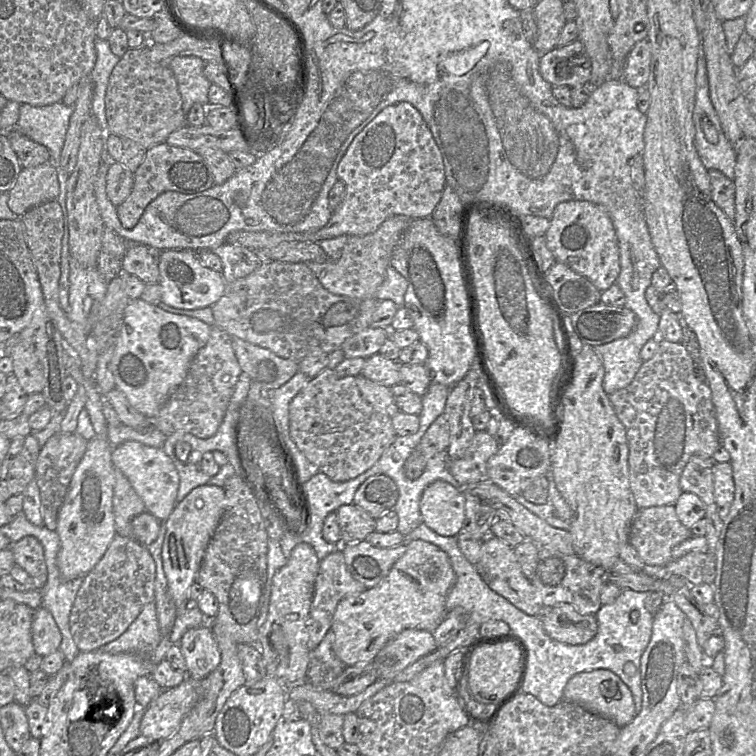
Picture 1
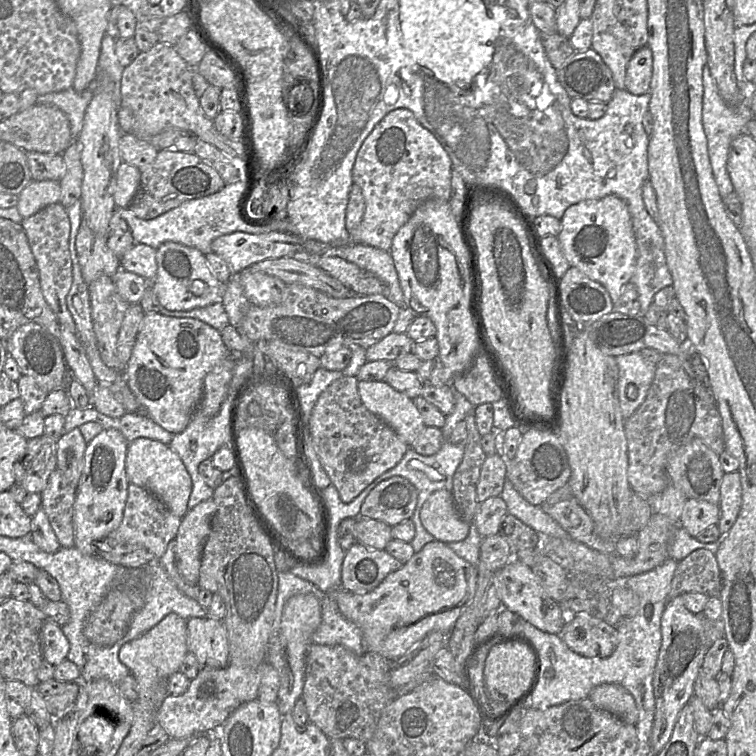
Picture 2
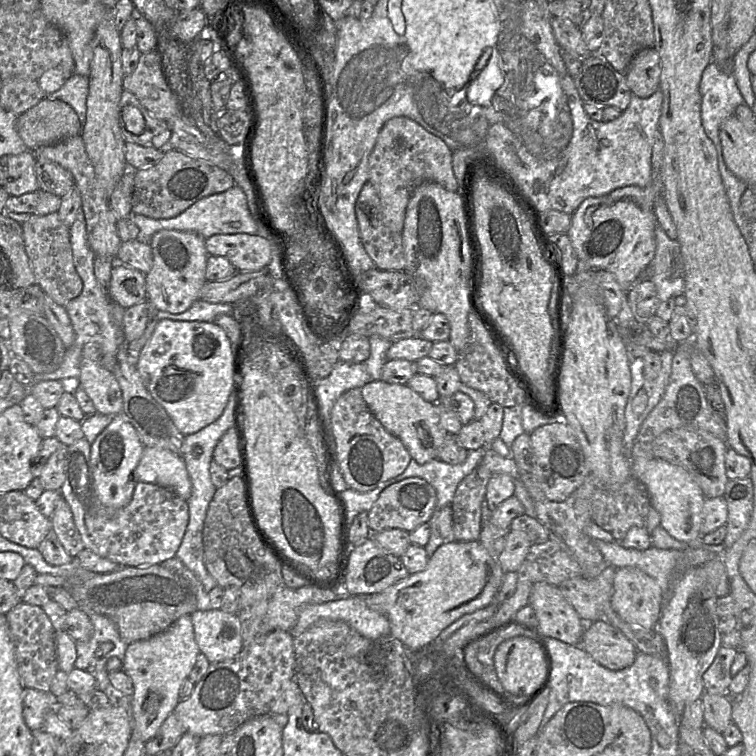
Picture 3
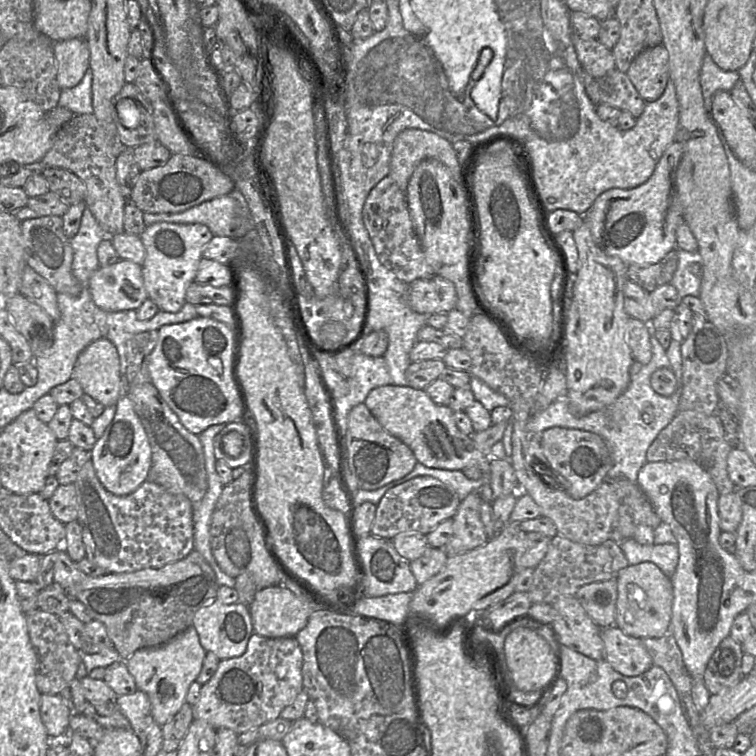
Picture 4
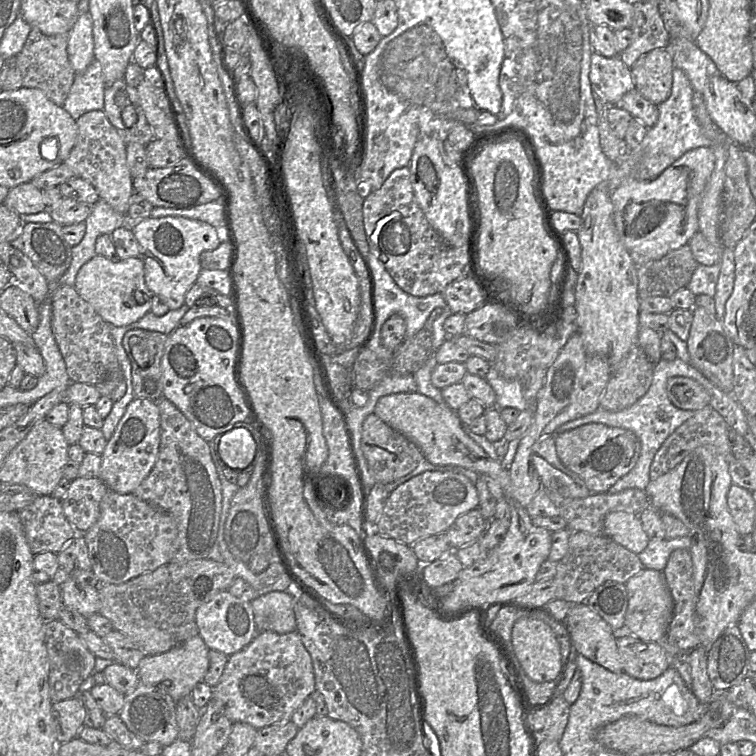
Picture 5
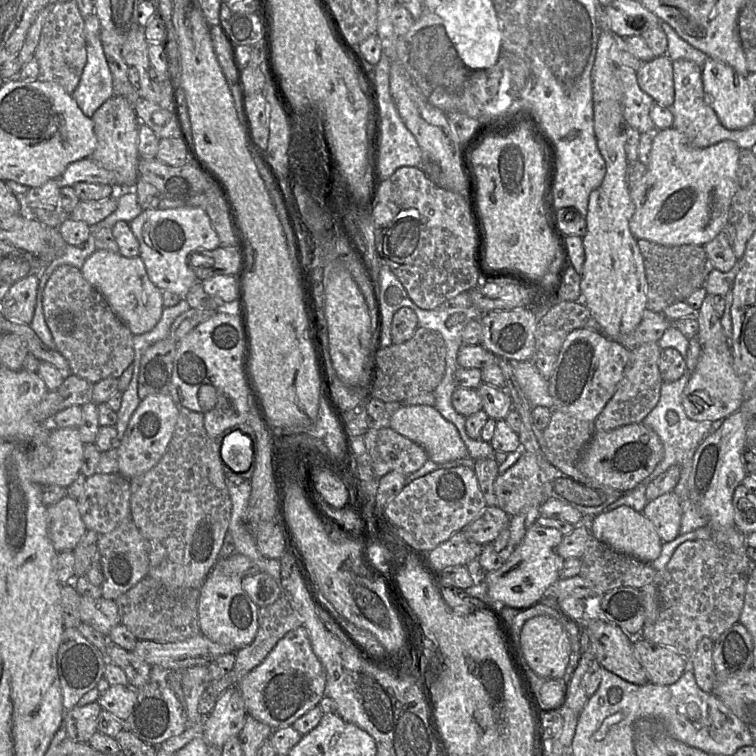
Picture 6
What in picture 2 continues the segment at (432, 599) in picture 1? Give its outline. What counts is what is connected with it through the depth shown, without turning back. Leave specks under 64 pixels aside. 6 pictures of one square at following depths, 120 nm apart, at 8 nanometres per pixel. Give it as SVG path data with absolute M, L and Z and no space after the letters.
M434 540L424 545L400 569L389 573L377 587L368 592L353 593L339 588L327 593L337 602L341 614L361 630L366 652L378 653L389 660L396 660L429 633L450 633L458 618L472 603L477 580L476 565L459 557L447 544Z

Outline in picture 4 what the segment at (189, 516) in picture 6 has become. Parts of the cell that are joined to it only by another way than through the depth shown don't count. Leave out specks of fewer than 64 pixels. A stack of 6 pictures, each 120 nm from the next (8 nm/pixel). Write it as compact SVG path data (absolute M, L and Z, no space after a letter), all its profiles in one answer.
M152 383L130 385L126 396L133 403L151 447L152 466L147 481L162 486L170 493L185 495L192 505L198 503L208 488L204 452L199 437L183 426Z

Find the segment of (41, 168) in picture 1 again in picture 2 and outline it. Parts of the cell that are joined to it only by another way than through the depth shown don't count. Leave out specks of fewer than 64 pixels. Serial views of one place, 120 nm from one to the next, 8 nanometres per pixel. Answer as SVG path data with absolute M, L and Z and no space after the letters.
M32 180L18 195L16 208L23 218L27 218L51 204L60 203L60 197L58 181Z

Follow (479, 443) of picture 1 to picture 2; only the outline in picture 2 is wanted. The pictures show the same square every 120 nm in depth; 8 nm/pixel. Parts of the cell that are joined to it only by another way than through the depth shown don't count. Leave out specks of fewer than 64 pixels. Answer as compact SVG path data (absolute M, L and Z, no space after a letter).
M498 454L487 456L480 472L477 484L477 501L501 495L507 479L508 462Z

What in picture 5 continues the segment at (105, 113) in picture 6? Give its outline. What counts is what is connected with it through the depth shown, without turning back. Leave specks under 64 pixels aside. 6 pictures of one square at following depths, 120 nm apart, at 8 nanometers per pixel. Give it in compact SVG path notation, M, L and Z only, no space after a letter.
M103 110L83 114L76 120L76 124L76 143L62 164L66 164L76 177L89 181L97 190L100 199L116 212L126 215L130 197L134 193L133 178L127 166L127 143L109 122Z

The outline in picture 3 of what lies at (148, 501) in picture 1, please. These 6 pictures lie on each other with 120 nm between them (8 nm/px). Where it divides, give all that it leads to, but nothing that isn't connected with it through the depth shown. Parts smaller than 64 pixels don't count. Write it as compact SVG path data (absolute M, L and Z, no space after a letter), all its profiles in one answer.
M145 446L133 477L136 482L168 488L184 501L191 496L192 484L186 465L182 457L169 450Z

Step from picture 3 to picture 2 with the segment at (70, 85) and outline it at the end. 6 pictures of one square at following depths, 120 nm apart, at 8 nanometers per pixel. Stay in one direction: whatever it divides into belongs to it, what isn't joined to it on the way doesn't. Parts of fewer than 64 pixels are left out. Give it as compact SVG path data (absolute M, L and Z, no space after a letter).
M71 87L67 90L39 95L36 103L54 105L62 110L69 119L73 137L77 138L83 127L85 111L92 97L92 88L77 92Z

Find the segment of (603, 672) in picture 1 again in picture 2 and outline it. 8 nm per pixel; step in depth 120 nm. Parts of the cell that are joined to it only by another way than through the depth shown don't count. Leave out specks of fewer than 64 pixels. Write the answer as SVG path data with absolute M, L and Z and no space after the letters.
M620 684L598 685L591 690L588 699L598 708L616 715L627 723L635 725L638 721L635 699Z

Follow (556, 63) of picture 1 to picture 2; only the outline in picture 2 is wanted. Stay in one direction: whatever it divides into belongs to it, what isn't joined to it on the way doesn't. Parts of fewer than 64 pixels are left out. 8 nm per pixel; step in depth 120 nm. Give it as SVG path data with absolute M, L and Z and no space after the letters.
M592 47L576 51L556 74L571 98L607 103L616 90L611 70Z

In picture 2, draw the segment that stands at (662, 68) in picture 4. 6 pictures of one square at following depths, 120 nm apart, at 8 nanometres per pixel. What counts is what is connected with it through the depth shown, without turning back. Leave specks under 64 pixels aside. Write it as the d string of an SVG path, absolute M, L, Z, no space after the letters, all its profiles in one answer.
M648 45L642 46L627 64L624 89L635 95L649 93L652 67L651 48Z

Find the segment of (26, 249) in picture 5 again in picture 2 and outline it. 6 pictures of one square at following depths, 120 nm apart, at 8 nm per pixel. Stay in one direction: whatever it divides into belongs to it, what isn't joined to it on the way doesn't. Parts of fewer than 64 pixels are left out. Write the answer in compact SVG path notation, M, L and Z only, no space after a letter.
M54 203L30 217L23 218L21 225L38 268L40 287L45 301L57 317L61 328L77 334L75 322L66 304L66 297L73 283L69 251L71 224L67 210L60 203Z

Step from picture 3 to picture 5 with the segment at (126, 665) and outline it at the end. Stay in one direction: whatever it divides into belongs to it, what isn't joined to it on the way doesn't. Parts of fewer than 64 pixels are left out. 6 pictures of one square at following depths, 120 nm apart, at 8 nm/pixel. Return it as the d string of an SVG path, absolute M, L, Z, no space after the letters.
M199 635L177 645L167 652L146 655L136 668L139 680L147 685L164 688L177 703L182 697L191 694L203 678L209 667L209 649Z

